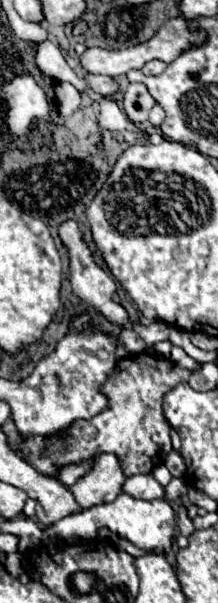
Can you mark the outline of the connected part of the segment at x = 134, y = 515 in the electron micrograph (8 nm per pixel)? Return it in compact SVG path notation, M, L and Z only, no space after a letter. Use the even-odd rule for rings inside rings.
M120 493L112 503L102 503L90 509L84 509L82 513L74 513L52 525L50 529L44 531L44 541L52 543L58 539L66 541L78 541L78 539L94 539L100 527L108 527L122 539L128 539L136 547L152 553L168 553L172 549L172 539L174 539L174 529L176 529L176 515L174 509L166 499L154 499L154 501L144 501L144 499L134 499L126 493Z

